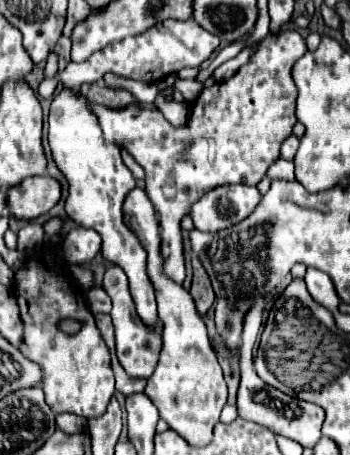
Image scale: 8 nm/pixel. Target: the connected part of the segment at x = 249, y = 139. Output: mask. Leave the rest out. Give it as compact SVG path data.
M282 31L262 39L252 61L238 69L228 81L214 83L206 87L190 109L186 125L172 127L158 109L142 109L140 103L132 103L126 109L110 109L106 105L96 105L88 101L88 109L98 117L106 145L116 145L126 149L134 161L144 169L146 193L160 215L162 227L162 249L164 249L164 273L176 283L186 279L184 267L184 241L180 221L190 213L190 207L208 191L230 185L246 183L258 185L266 175L266 169L280 157L282 141L292 133L296 123L296 85L292 81L294 63L306 53L306 41L296 31Z

